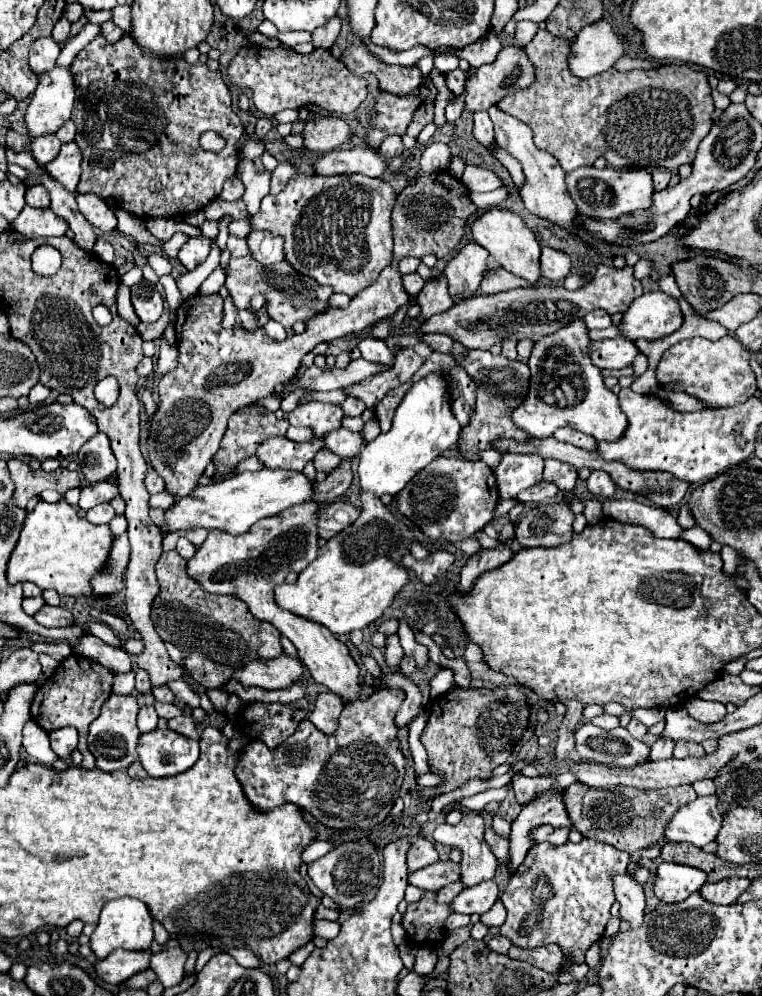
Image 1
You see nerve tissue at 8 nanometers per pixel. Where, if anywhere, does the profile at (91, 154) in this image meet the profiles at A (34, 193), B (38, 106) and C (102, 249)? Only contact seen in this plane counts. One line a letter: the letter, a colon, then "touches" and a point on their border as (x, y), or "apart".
A: apart
B: touches (75, 92)
C: apart

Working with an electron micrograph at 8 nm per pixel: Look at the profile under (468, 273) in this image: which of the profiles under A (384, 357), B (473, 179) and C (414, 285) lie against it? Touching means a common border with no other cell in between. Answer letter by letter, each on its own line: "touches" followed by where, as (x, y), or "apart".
A: apart
B: apart
C: apart

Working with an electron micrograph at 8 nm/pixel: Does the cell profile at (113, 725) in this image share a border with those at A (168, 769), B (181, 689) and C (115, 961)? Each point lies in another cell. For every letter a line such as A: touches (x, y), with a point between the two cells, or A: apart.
A: touches (136, 746)
B: apart
C: apart

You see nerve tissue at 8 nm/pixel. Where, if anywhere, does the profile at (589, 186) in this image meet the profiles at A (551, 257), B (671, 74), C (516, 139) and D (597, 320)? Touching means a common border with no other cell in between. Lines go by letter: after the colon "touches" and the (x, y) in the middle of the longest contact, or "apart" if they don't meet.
A: apart
B: touches (628, 167)
C: touches (570, 194)
D: apart

